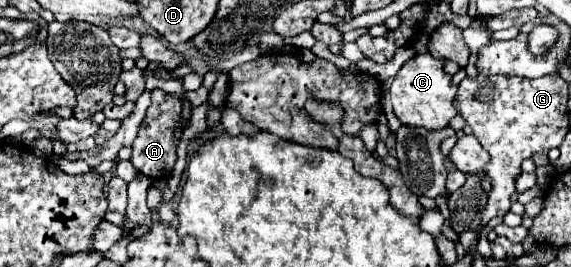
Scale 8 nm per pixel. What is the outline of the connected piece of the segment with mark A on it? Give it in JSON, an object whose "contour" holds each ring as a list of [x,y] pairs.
{"contour":[[[161,89],[153,91],[151,97],[151,107],[147,109],[147,115],[143,119],[143,123],[139,125],[139,133],[137,139],[133,141],[133,157],[131,163],[137,167],[137,171],[141,171],[143,175],[151,177],[151,179],[169,179],[173,167],[175,167],[175,159],[177,159],[177,143],[175,143],[175,129],[183,119],[183,101],[177,95],[169,95]]]}

